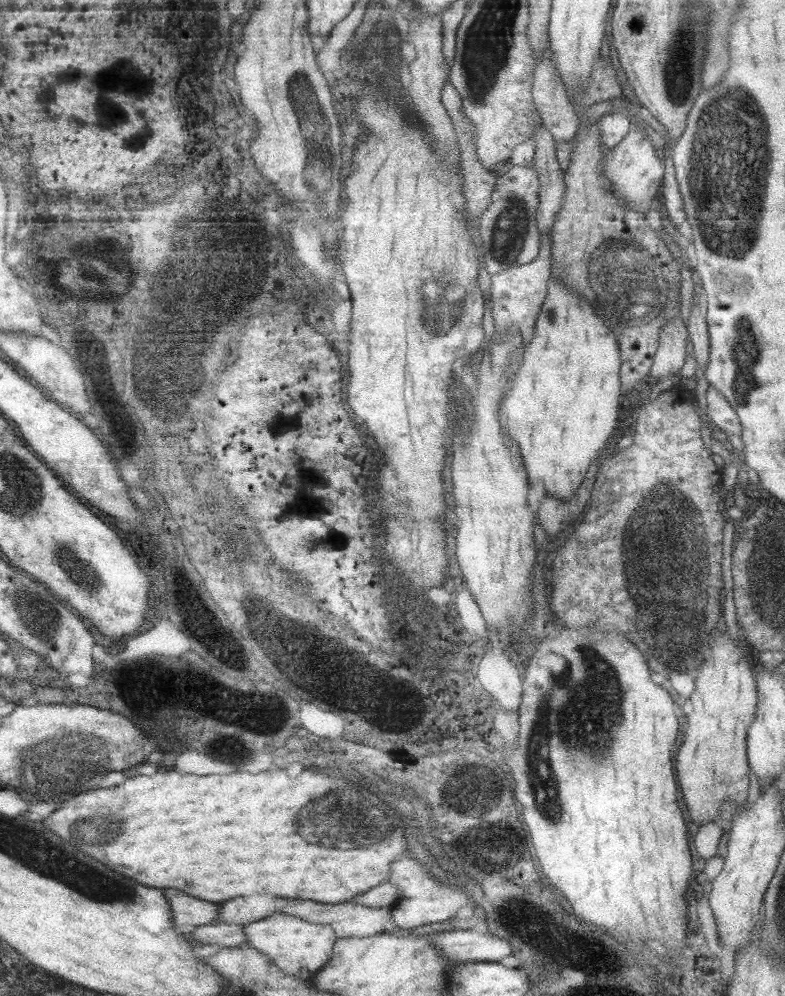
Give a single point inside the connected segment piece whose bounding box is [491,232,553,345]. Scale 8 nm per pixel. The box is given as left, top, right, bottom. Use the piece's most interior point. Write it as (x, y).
(518, 294)

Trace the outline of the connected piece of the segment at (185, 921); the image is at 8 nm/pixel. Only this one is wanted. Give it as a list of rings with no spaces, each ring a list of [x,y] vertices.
[[[165,888],[167,898],[174,911],[176,926],[193,925],[194,927],[203,926],[216,922],[219,916],[220,904],[207,902],[201,898],[193,898],[189,894],[183,894],[181,890],[175,888]]]

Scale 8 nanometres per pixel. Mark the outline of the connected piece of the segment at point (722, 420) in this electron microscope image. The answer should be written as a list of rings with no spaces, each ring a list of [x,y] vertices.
[[[710,384],[706,390],[705,400],[707,408],[706,416],[711,425],[723,433],[741,436],[741,425],[737,420],[735,411],[724,400],[721,393]]]

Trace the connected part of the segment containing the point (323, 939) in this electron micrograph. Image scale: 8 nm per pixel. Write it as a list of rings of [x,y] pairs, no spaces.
[[[283,913],[245,925],[245,935],[247,946],[262,951],[283,972],[311,980],[334,956],[334,946],[340,939],[331,926],[312,924],[293,914]]]

